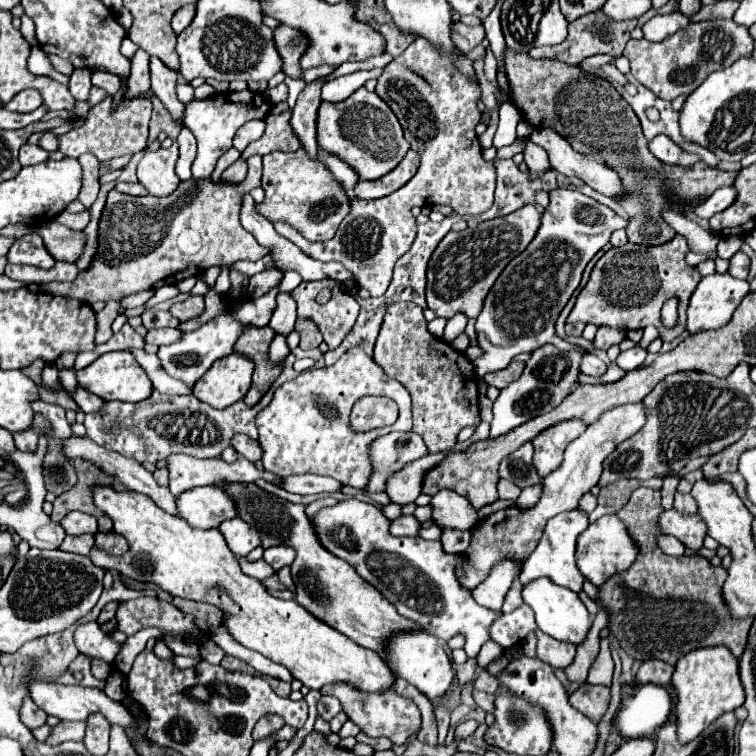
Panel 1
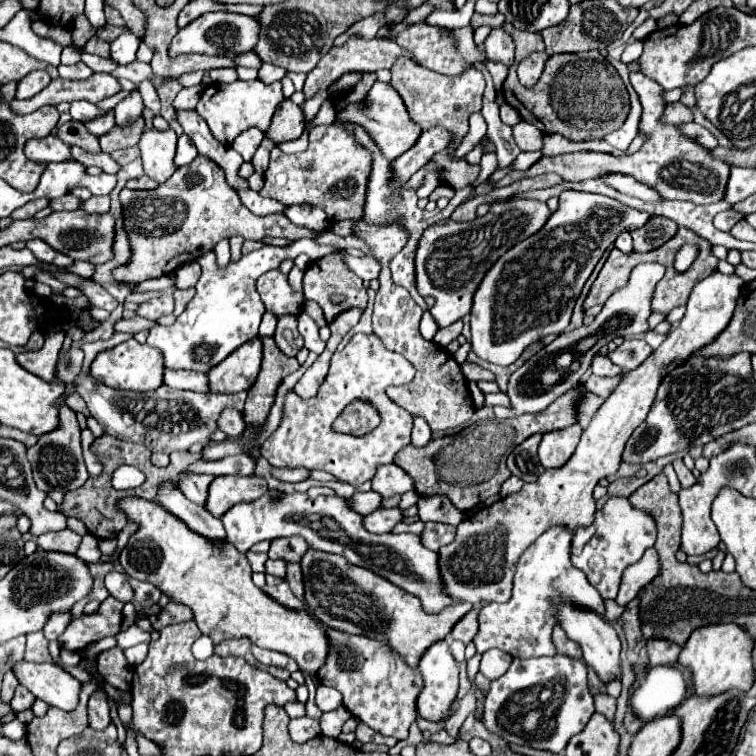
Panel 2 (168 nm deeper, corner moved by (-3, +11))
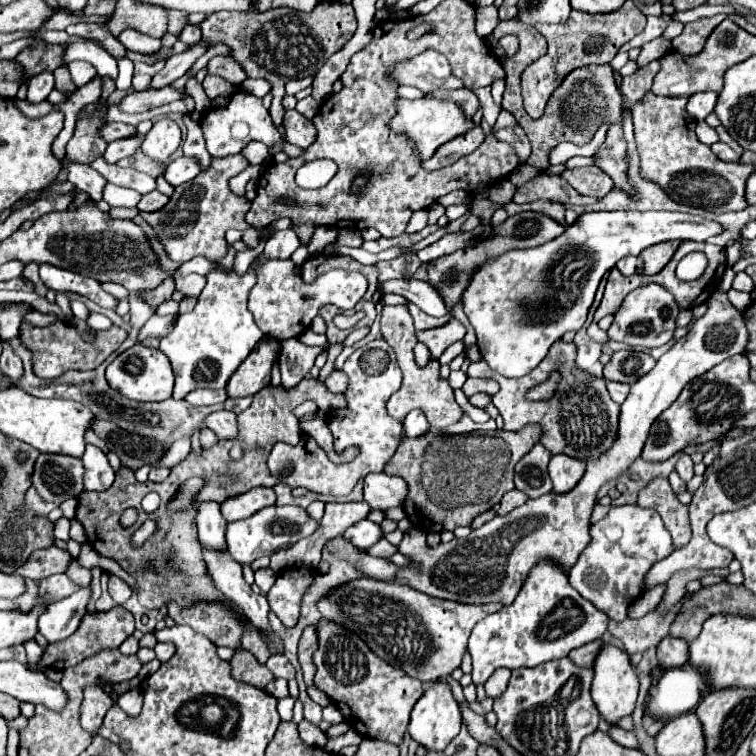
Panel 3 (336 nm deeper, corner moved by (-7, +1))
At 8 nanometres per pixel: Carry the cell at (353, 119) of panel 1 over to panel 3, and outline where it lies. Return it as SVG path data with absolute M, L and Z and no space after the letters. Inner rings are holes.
M397 99L395 103L397 113L391 117L391 121L387 123L389 129L401 137L407 137L417 151L417 157L421 161L427 161L439 145L447 143L449 139L465 133L467 129L475 127L473 121L465 119L465 115L461 115L459 107L455 107L451 101L435 101L435 99Z

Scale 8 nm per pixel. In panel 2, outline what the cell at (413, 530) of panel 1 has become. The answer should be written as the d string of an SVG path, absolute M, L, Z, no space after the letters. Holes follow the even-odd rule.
M375 509L373 513L363 517L363 527L371 533L389 533L403 519L401 509Z

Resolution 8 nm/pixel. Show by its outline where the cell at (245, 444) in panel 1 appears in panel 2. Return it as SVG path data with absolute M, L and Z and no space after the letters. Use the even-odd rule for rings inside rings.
M223 409L223 413L219 415L219 421L217 421L217 427L231 439L237 439L245 431L241 413L237 409Z

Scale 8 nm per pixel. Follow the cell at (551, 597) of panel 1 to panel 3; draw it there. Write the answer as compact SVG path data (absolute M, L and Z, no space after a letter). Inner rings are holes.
M601 643L601 649L597 653L593 671L595 671L595 679L593 679L593 685L591 685L591 697L597 705L597 709L601 711L601 715L609 721L609 725L615 725L619 717L631 715L631 711L635 707L635 701L637 701L639 681L637 681L637 675L633 673L633 669L631 669L629 655L615 645Z

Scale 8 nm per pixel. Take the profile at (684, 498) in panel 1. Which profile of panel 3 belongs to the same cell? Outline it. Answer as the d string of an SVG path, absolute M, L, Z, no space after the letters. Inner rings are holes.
M681 455L681 459L677 461L677 473L683 479L683 483L687 483L693 477L693 461L689 455Z

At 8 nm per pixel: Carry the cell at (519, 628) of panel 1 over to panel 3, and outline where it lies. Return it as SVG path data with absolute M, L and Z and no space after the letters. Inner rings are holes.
M553 559L535 563L517 595L517 599L497 613L481 619L469 637L473 657L473 683L483 685L497 667L537 667L541 663L563 659L575 647L601 639L609 617L569 585L567 573Z

